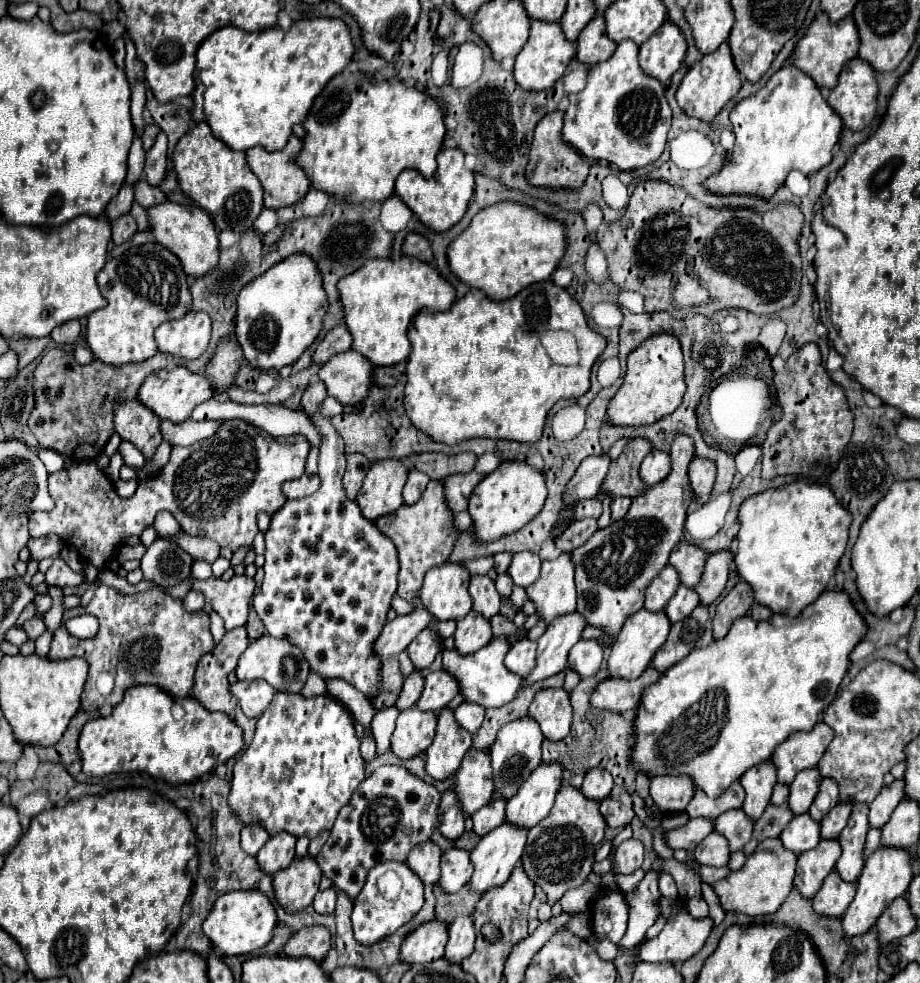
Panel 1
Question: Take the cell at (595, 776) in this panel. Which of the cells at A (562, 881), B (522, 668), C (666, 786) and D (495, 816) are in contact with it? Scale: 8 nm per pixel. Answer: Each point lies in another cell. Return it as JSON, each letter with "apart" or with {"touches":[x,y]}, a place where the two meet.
{"A":{"touches":[588,797]},"B":"apart","C":"apart","D":"apart"}

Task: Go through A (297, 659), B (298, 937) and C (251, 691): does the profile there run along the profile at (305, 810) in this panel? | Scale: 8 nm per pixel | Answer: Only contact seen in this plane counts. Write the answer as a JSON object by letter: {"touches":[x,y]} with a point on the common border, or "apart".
{"A":{"touches":[288,692]},"B":"apart","C":{"touches":[268,705]}}

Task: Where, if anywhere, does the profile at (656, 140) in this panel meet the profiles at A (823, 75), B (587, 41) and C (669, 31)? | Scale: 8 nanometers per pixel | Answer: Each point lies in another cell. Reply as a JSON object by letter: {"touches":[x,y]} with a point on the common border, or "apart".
{"A":"apart","B":{"touches":[604,59]},"C":{"touches":[647,73]}}

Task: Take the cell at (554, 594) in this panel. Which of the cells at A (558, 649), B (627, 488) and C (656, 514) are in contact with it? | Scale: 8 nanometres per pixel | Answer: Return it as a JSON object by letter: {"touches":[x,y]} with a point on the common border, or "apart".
{"A":{"touches":[561,614]},"B":"apart","C":{"touches":[574,580]}}

